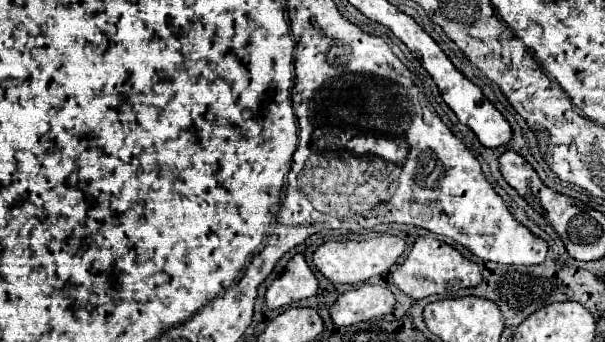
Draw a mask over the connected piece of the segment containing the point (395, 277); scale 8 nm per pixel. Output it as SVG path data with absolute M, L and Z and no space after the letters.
M430 235L418 237L406 261L390 275L390 283L394 283L400 291L404 291L412 299L424 299L428 295L444 295L448 291L458 291L462 287L474 287L480 281L482 281L482 271L476 263L468 261L452 245L442 243Z

